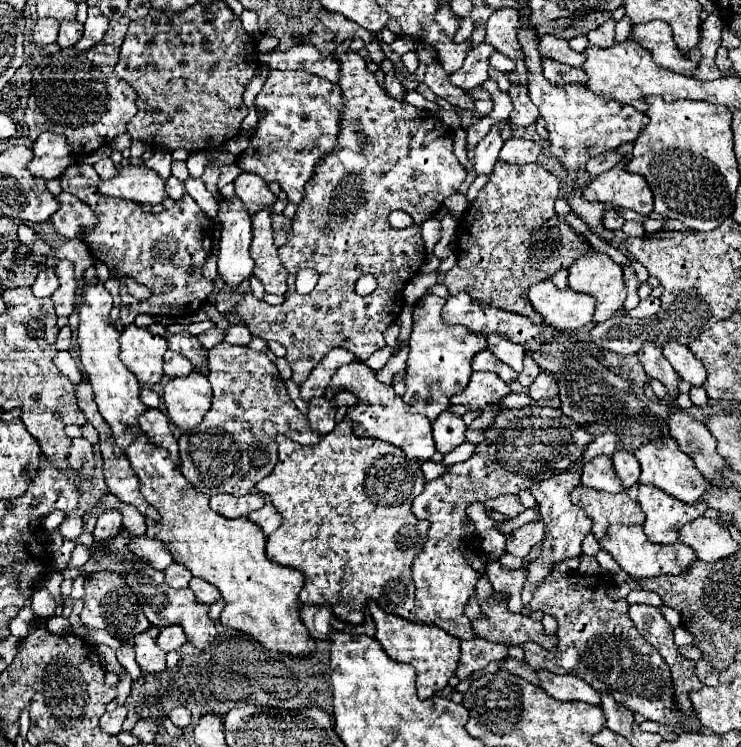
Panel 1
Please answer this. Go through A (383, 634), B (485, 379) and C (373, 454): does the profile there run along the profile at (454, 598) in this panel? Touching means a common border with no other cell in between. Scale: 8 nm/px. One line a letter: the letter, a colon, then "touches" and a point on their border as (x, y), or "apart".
A: touches (441, 629)
B: touches (489, 428)
C: touches (426, 535)

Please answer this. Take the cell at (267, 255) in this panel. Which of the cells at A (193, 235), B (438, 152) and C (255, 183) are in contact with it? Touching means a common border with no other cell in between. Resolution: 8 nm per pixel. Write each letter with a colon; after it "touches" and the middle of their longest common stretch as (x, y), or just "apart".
A: apart
B: touches (285, 270)
C: touches (259, 210)

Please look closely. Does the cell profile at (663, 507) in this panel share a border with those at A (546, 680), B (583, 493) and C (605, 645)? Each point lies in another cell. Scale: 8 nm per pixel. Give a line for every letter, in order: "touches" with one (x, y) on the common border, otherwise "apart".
A: apart
B: touches (642, 510)
C: apart

